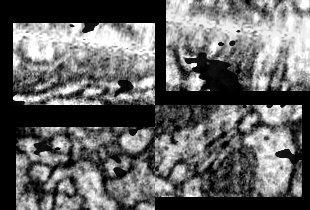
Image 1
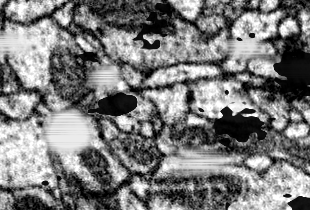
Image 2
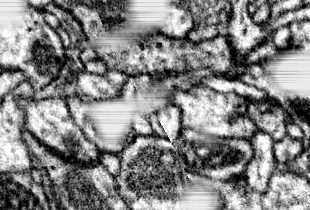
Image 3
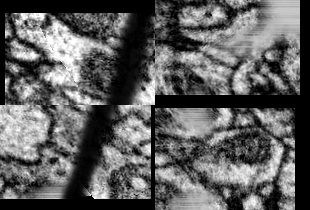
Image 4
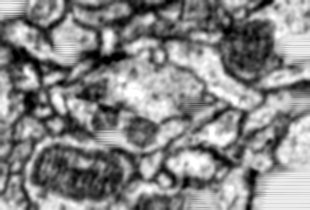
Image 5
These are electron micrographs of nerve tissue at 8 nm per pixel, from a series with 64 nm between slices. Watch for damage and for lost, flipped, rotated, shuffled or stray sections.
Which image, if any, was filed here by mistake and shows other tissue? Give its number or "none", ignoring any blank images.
none

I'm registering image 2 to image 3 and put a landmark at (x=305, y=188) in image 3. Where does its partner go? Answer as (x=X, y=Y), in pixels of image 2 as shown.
(x=307, y=176)

